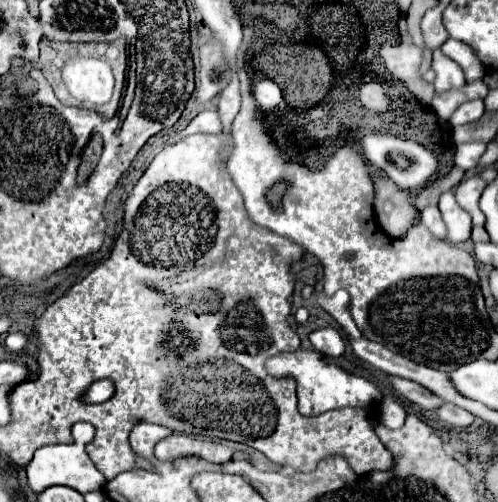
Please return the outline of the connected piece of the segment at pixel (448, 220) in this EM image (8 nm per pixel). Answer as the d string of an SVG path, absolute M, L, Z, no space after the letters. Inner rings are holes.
M444 192L440 196L438 208L440 208L442 220L446 224L446 240L452 244L466 242L470 238L472 220L470 220L470 214L458 206L458 202L454 200L454 194Z

